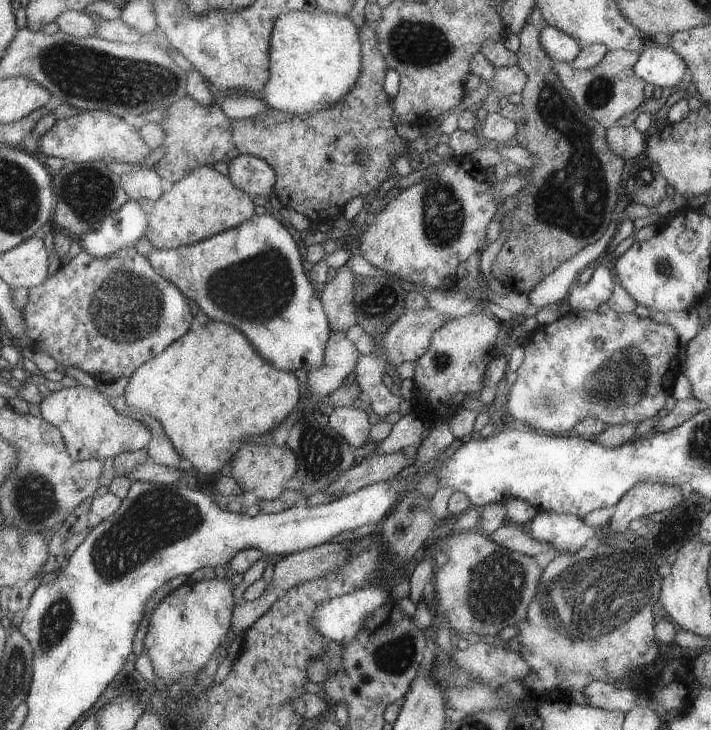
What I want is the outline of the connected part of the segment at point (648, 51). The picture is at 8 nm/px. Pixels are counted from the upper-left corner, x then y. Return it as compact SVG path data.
M647 43L639 53L640 57L633 65L637 78L661 88L678 84L686 64L675 51L663 48L662 44Z

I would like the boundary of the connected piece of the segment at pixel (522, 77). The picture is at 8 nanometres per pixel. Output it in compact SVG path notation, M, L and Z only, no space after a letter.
M517 64L512 67L496 67L495 74L487 81L489 90L487 98L481 102L482 108L487 113L499 113L498 100L501 95L521 91L526 82L527 75L520 70Z

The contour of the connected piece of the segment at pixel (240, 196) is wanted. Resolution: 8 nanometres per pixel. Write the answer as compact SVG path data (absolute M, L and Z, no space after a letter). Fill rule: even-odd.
M212 166L197 167L189 171L180 181L170 184L170 188L153 202L145 199L139 199L137 202L147 213L148 221L144 236L153 249L174 249L175 247L189 246L227 229L232 229L254 216L253 202L249 200L247 193L234 187L227 176L215 171Z

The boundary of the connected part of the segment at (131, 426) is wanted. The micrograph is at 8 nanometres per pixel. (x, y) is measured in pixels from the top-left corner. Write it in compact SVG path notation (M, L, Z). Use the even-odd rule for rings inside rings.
M83 385L62 388L44 397L39 405L41 416L61 429L67 452L77 462L107 460L119 453L139 450L151 440L150 430L143 423L119 414L109 404L108 397L96 388Z

